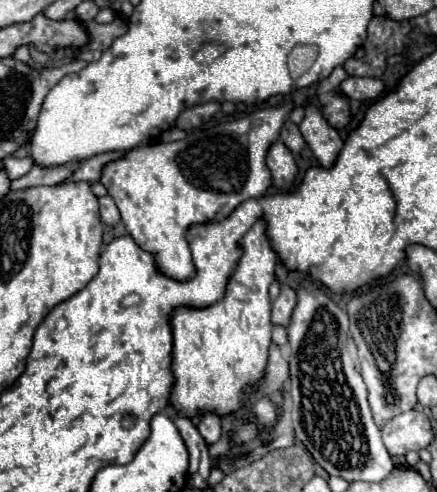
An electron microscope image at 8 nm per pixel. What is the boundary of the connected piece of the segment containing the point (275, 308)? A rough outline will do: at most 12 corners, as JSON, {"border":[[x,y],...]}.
{"border":[[284,285],[272,303],[272,323],[288,327],[296,293]]}

